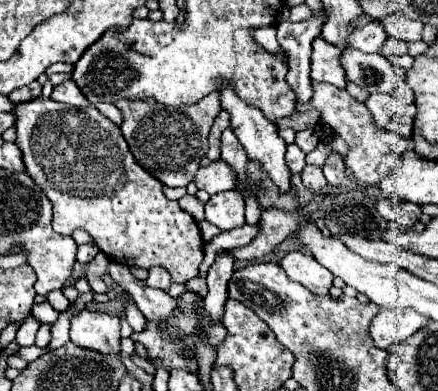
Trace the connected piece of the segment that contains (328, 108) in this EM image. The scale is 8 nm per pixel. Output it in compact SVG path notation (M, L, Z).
M311 82L311 86L313 86L311 104L297 104L297 110L301 112L317 110L319 118L345 140L349 152L343 154L343 164L351 172L351 176L361 184L373 186L379 184L387 174L393 174L393 168L399 168L401 154L409 148L409 142L389 130L375 128L367 106L357 102L347 90L335 88L331 84L315 84L315 82Z

